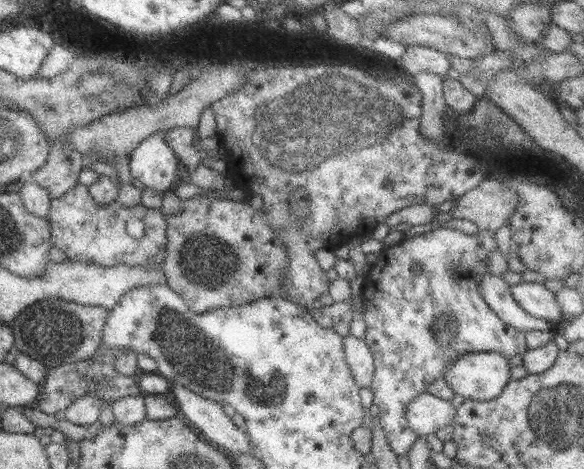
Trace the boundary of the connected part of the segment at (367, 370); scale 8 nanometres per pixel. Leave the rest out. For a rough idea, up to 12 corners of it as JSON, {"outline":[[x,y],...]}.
{"outline":[[342,337],[354,382],[369,387],[371,353],[361,338]]}

